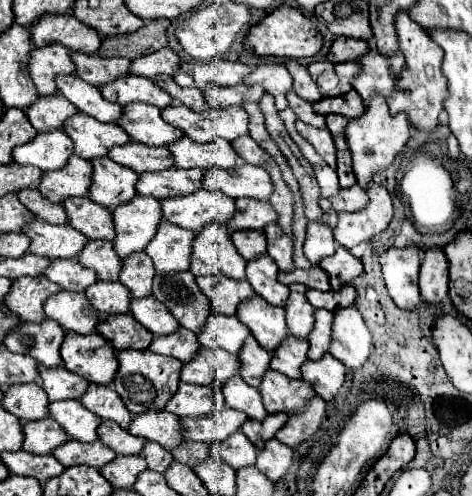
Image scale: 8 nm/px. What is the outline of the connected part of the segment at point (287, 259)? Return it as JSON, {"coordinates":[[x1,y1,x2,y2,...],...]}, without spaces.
{"coordinates":[[271,223,265,231,267,235,267,255,277,263,277,267,285,273,293,271,293,239,281,231,279,225]]}

